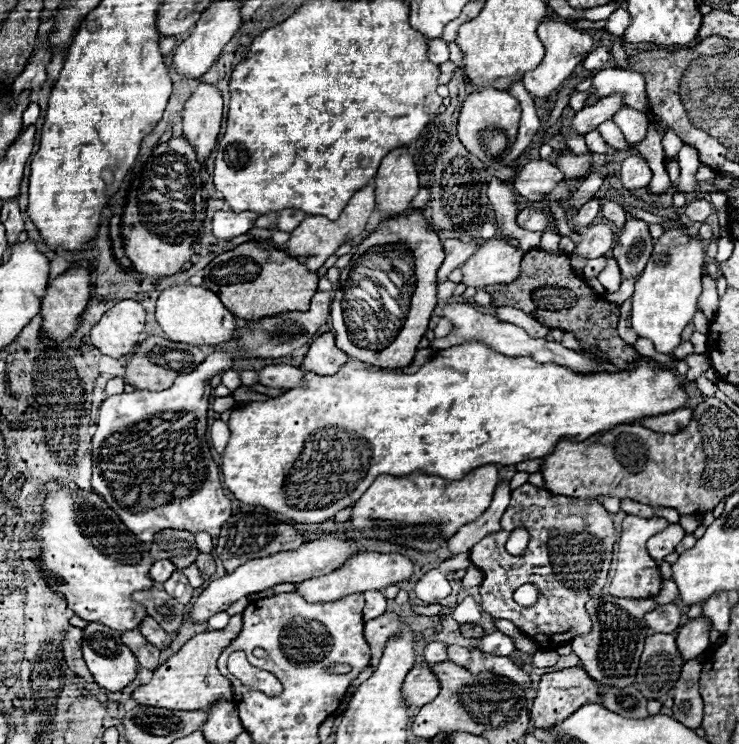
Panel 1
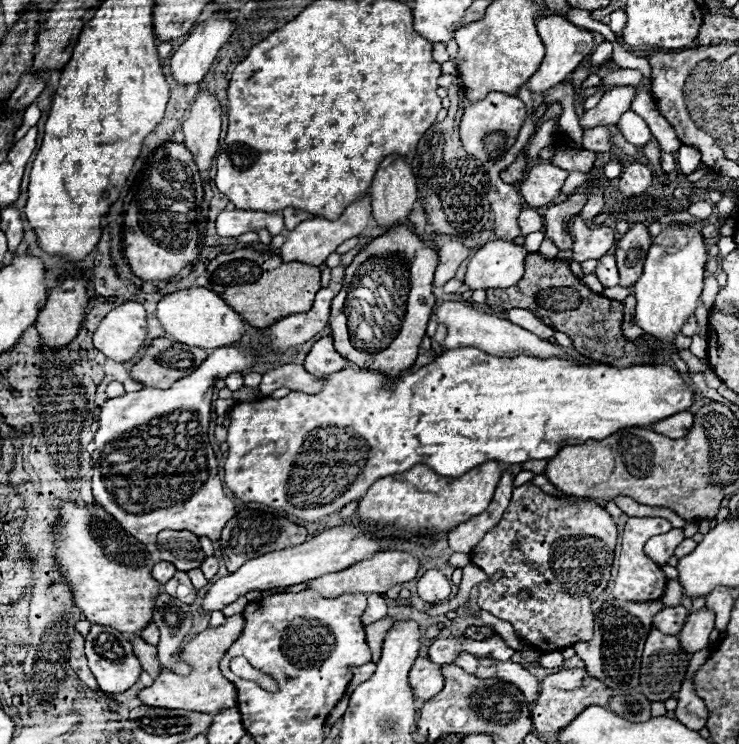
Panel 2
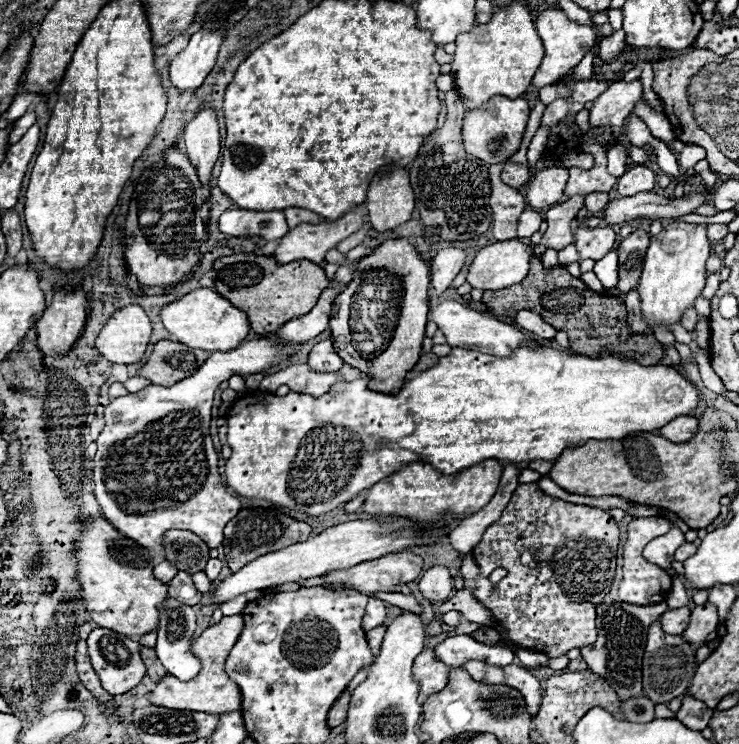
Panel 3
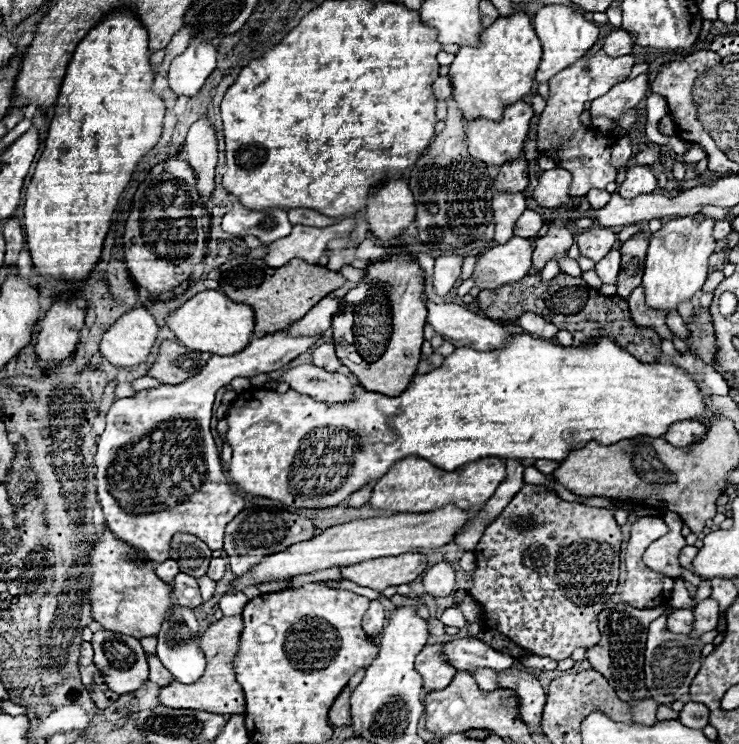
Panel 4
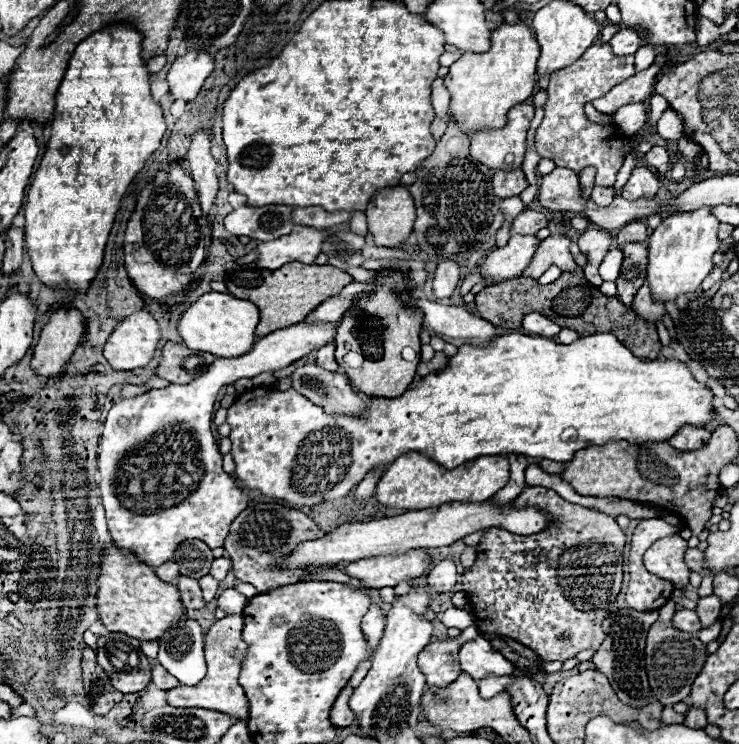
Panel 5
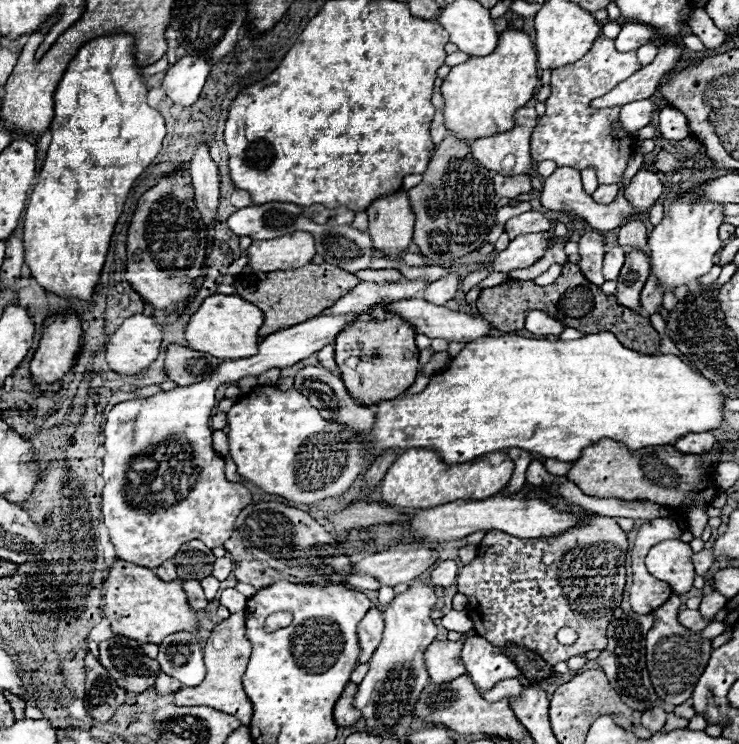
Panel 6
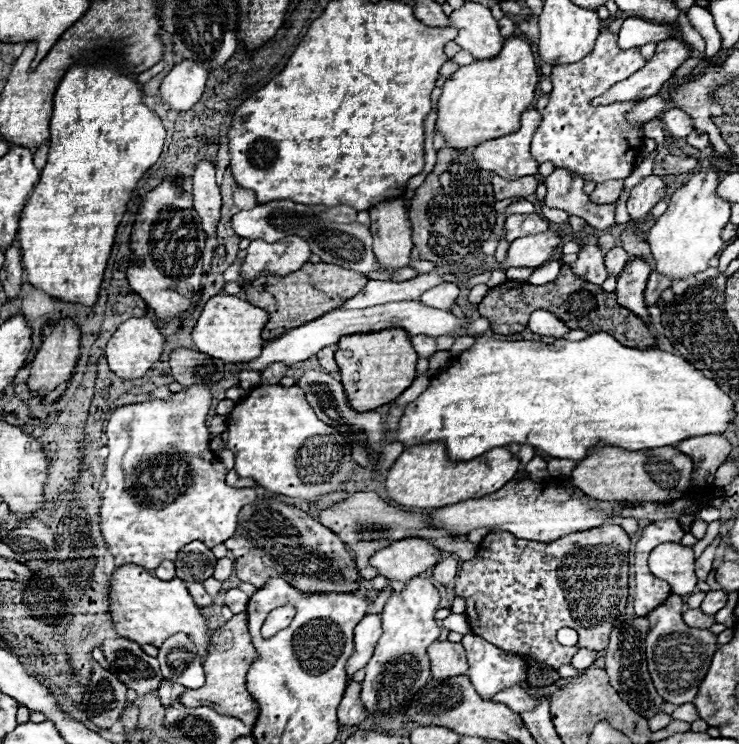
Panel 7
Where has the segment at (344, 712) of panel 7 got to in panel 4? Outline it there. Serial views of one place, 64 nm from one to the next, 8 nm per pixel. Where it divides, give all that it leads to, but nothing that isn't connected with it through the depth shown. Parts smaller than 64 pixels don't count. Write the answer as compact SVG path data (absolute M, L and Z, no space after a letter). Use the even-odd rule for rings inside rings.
M346 686L346 688L340 692L340 696L336 698L336 702L332 704L332 708L330 708L330 724L332 724L332 726L346 726L346 724L350 724L350 718L352 718L352 714L350 714L350 704L348 704L350 692L352 692L352 690Z

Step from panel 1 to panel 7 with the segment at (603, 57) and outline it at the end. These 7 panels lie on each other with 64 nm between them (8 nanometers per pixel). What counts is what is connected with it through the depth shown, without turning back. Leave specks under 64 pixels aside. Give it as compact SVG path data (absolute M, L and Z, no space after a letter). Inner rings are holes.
M626 18L618 32L618 44L620 44L620 48L628 50L632 46L660 42L660 40L672 38L676 34L678 34L678 26L654 24L654 22L642 20L642 18Z

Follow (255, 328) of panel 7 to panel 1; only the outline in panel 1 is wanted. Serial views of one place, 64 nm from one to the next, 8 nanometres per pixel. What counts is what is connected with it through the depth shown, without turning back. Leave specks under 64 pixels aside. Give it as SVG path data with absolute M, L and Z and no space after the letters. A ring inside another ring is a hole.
M172 286L164 290L156 302L156 320L172 342L192 346L216 346L234 338L236 316L220 302L220 298L202 286Z

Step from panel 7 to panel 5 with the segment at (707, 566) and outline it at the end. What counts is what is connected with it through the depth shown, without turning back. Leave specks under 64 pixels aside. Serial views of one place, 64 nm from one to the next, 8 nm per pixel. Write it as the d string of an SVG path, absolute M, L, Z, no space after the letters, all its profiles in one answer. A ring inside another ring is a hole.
M690 548L686 552L686 564L690 566L692 572L702 572L704 570L704 552L698 548Z

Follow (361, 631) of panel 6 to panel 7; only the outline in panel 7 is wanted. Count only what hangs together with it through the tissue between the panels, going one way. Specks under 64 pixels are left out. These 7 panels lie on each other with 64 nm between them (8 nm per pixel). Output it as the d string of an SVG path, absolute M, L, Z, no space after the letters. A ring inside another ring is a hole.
M378 614L364 616L364 620L354 628L354 652L348 658L348 662L346 662L348 682L352 682L354 672L362 670L368 664L380 634L382 634L382 624L380 624L380 616Z

